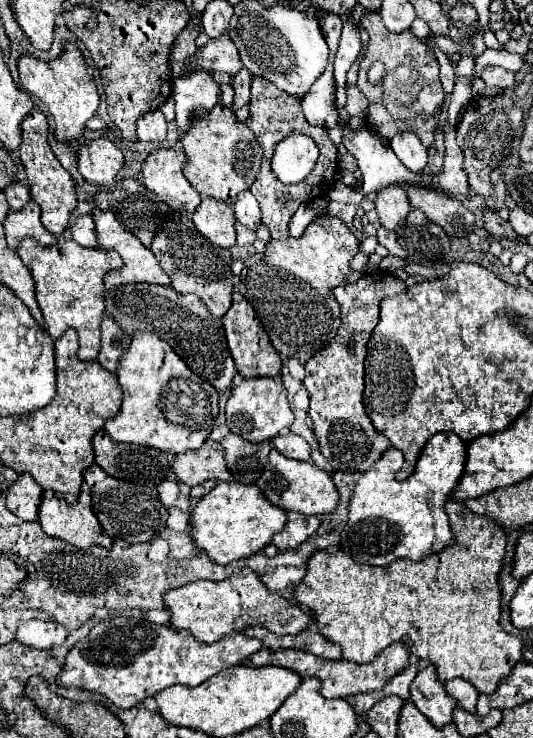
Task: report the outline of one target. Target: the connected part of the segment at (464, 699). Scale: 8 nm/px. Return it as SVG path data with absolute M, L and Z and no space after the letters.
M453 679L449 683L445 683L445 691L457 701L457 707L475 713L475 705L477 705L477 697L479 693L473 691L473 687L469 687L467 681L463 679Z

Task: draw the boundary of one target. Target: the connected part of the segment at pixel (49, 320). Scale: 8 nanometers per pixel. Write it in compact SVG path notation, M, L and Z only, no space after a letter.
M23 239L17 247L19 257L29 267L35 279L35 299L45 319L47 333L59 339L69 327L79 335L79 357L93 361L99 351L99 327L105 311L103 303L103 277L111 269L119 269L123 259L117 251L103 247L81 247L73 239L59 239L55 245L41 247L35 239Z

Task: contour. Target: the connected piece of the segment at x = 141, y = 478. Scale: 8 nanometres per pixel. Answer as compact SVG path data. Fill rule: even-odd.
M99 429L97 435L93 437L93 451L95 451L95 463L107 475L113 475L115 479L125 479L125 481L133 481L139 485L147 485L147 487L157 487L171 471L167 453L153 449L153 447L143 447L143 445L115 443L103 429Z

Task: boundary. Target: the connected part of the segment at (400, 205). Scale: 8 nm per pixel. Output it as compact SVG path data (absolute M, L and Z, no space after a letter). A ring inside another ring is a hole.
M389 185L381 191L377 191L375 209L377 209L377 215L379 215L379 223L385 229L393 231L399 225L399 221L407 217L409 209L411 209L411 203L409 203L403 187Z

